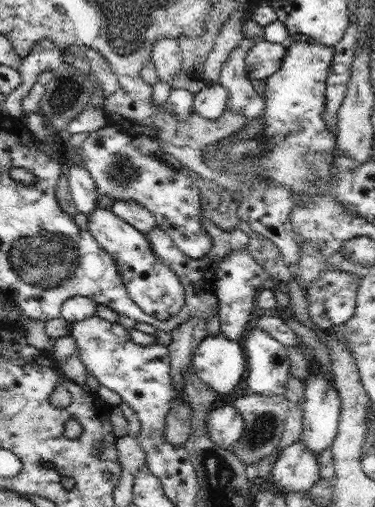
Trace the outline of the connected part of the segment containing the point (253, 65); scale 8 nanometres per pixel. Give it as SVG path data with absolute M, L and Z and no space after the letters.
M264 39L256 41L245 59L245 69L249 79L265 80L280 69L282 58L288 52L284 43L270 43Z

